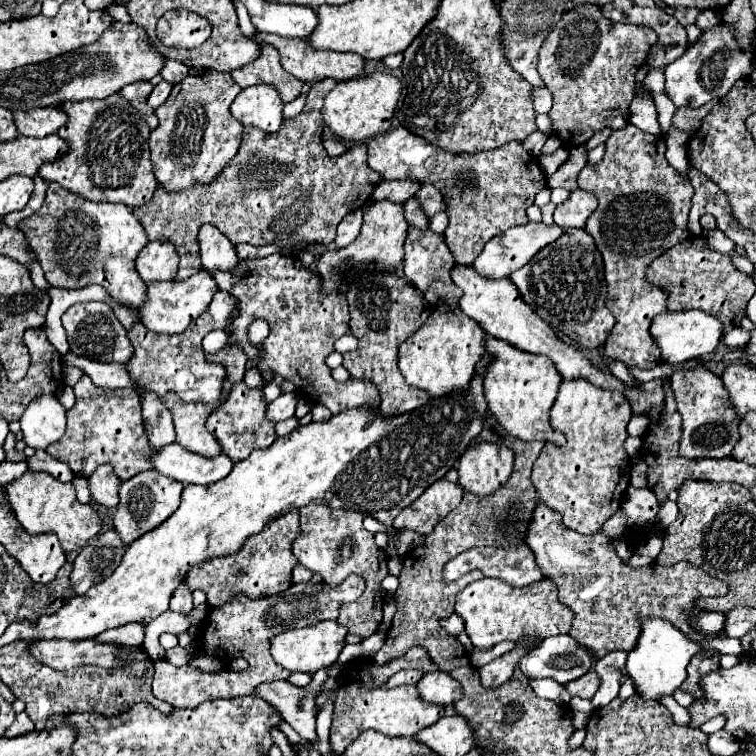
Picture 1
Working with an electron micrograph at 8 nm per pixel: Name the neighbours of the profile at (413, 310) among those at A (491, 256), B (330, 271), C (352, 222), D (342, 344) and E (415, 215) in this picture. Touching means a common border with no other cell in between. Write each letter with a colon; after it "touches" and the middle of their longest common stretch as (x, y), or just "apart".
A: apart
B: touches (375, 265)
C: apart
D: touches (357, 343)
E: apart

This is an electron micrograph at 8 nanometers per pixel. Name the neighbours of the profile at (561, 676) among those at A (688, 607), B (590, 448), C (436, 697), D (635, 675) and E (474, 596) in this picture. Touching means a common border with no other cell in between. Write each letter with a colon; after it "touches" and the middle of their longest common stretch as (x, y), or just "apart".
A: touches (578, 640)
B: apart
C: apart
D: apart
E: touches (554, 635)

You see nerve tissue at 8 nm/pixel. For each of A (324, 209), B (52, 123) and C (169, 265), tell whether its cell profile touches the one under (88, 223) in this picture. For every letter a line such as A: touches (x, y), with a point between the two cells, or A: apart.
A: touches (141, 225)
B: apart
C: touches (135, 264)

